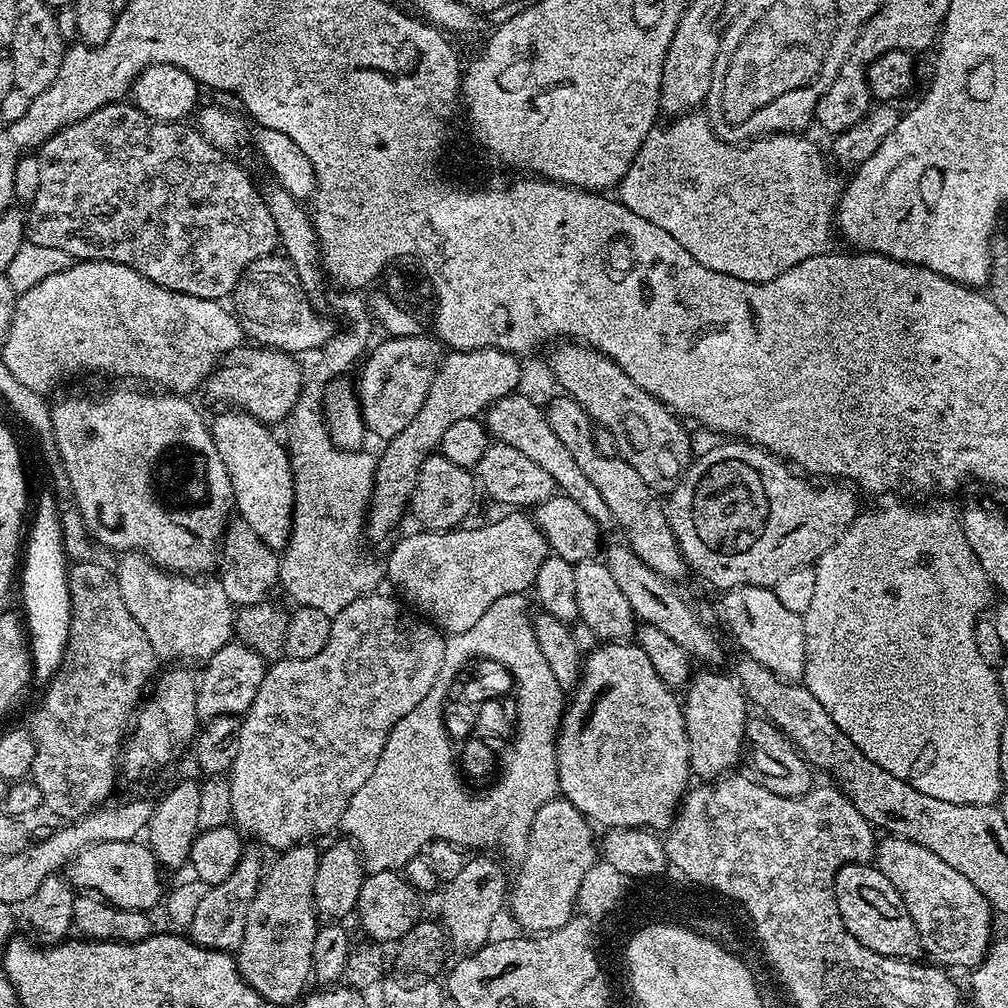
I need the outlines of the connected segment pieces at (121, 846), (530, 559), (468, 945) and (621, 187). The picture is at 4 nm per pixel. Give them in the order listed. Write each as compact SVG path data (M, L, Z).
M139 839L95 844L75 856L66 868L66 879L73 889L101 896L115 908L131 912L151 913L152 907L161 903L166 887L160 875L162 869L151 848Z
M520 510L507 514L509 516L485 528L461 526L451 532L416 530L413 536L398 541L388 556L388 580L401 592L399 595L403 603L435 624L441 632L453 637L466 634L466 630L478 623L478 618L482 618L482 614L486 614L486 610L490 610L498 598L527 593L535 585L542 562L550 555L548 538L540 533L531 515L523 516L526 514Z
M476 854L465 859L462 874L443 885L444 897L440 900L442 927L451 947L461 948L461 953L471 954L489 943L493 935L492 923L500 911L505 911L510 896L510 878L492 854Z
M685 114L679 118L673 119L671 121L672 124L669 126L665 132L660 132L661 129L659 127L654 127L650 130L650 134L646 138L646 142L642 142L642 146L638 150L638 154L634 158L634 162L630 166L630 170L626 170L626 174L623 178L620 179L620 183L618 185L618 199L621 204L624 204L625 207L630 209L634 214L638 216L638 218L645 219L646 222L653 223L654 226L658 228L658 230L665 231L666 234L670 236L674 240L674 242L678 242L678 246L682 246L682 250L686 250L686 254L690 254L692 257L696 259L702 266L706 266L710 270L717 272L718 274L729 275L730 278L741 280L744 283L750 284L766 284L771 280L778 278L780 274L785 272L786 270L790 270L794 266L798 266L802 262L806 262L808 258L814 258L815 256L825 255L829 251L828 243L831 242L832 236L834 240L834 217L836 215L836 206L840 203L840 193L842 191L842 184L836 181L837 173L835 171L828 172L828 164L829 161L826 159L824 161L824 156L819 152L818 149L815 148L814 145L811 144L808 140L803 140L803 135L800 134L773 134L770 136L765 136L763 138L757 138L751 142L745 143L743 146L736 147L731 144L726 144L721 142L720 139L717 138L716 135L712 132L712 127L708 124L708 117L704 114Z

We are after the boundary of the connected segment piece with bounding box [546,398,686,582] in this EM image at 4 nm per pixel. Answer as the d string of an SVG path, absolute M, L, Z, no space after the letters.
M559 398L552 405L546 408L549 426L554 430L555 437L567 450L578 464L591 485L602 494L603 501L610 508L610 514L615 520L615 527L623 533L627 540L629 549L646 566L650 566L663 578L669 582L677 582L686 573L684 555L680 552L678 542L674 538L674 530L668 521L668 513L661 497L652 491L646 482L642 482L638 470L620 459L619 455L610 458L602 458L592 441L594 425L592 419L586 414L578 402L567 398Z

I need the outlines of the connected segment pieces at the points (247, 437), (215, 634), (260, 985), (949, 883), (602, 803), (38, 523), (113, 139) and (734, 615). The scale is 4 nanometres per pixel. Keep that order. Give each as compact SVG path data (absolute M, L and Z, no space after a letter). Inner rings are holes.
M241 410L224 411L211 417L210 427L214 450L226 464L226 474L230 474L230 486L236 495L235 511L266 546L282 550L292 533L294 510L294 478L288 449L281 441L280 444L276 441L269 425L261 424Z
M142 552L123 553L119 560L120 565L115 565L114 571L122 602L126 602L126 610L134 614L134 622L142 626L142 634L146 634L146 639L150 646L154 646L161 661L172 660L168 662L175 662L180 666L200 666L214 654L218 654L218 650L233 643L236 612L230 598L226 598L226 590L222 590L219 579L193 578L165 572L163 568L157 568Z
M315 843L299 844L294 848L283 849L276 860L276 865L267 869L260 889L256 892L254 902L250 906L250 914L246 914L246 934L242 934L242 946L235 953L234 959L244 981L262 998L266 998L273 1006L292 1004L305 995L312 980L312 955L314 954L314 938L318 927L316 903L314 902L314 878L318 874L320 852Z
M888 838L877 847L874 864L890 878L906 910L910 910L910 918L914 918L914 926L918 926L920 947L926 956L928 952L932 959L929 961L948 970L971 970L983 963L994 940L994 909L970 878L958 874L954 866L946 866L938 854L930 854L930 850L899 838Z
M608 642L603 646L592 649L587 653L582 664L580 683L576 691L571 693L570 703L562 713L562 721L558 729L556 739L556 773L560 778L558 792L565 800L569 800L573 806L584 816L587 816L593 825L601 824L604 830L619 830L622 828L640 828L643 830L663 830L671 829L682 801L689 791L690 783L693 779L692 767L690 766L690 746L686 738L686 722L684 721L684 709L677 693L671 688L667 688L658 678L654 666L650 663L650 658L639 646L632 642Z
M50 488L34 498L34 507L22 550L18 578L18 592L29 632L35 683L46 686L61 665L69 641L70 598L68 586L68 559L62 540L63 519L58 512L59 499ZM33 515L33 516L32 516ZM29 531L29 532L28 532Z
M128 102L107 104L94 114L66 126L60 132L55 132L51 138L40 145L38 155L38 194L26 212L26 240L29 244L38 246L54 246L54 250L66 250L73 261L109 260L125 264L138 274L142 274L150 282L166 290L174 290L182 294L190 294L199 300L219 300L231 297L240 281L240 275L252 263L263 256L271 256L277 251L278 237L274 218L270 218L270 210L265 206L258 188L252 185L252 180L235 164L235 159L216 149L210 141L195 127L187 128L184 122L169 122L166 120L151 120L139 108Z
M738 586L729 588L724 596L724 620L736 639L736 644L743 655L754 662L766 666L775 676L789 682L800 682L804 679L806 662L806 634L804 617L786 610L778 602L775 591L758 586Z

